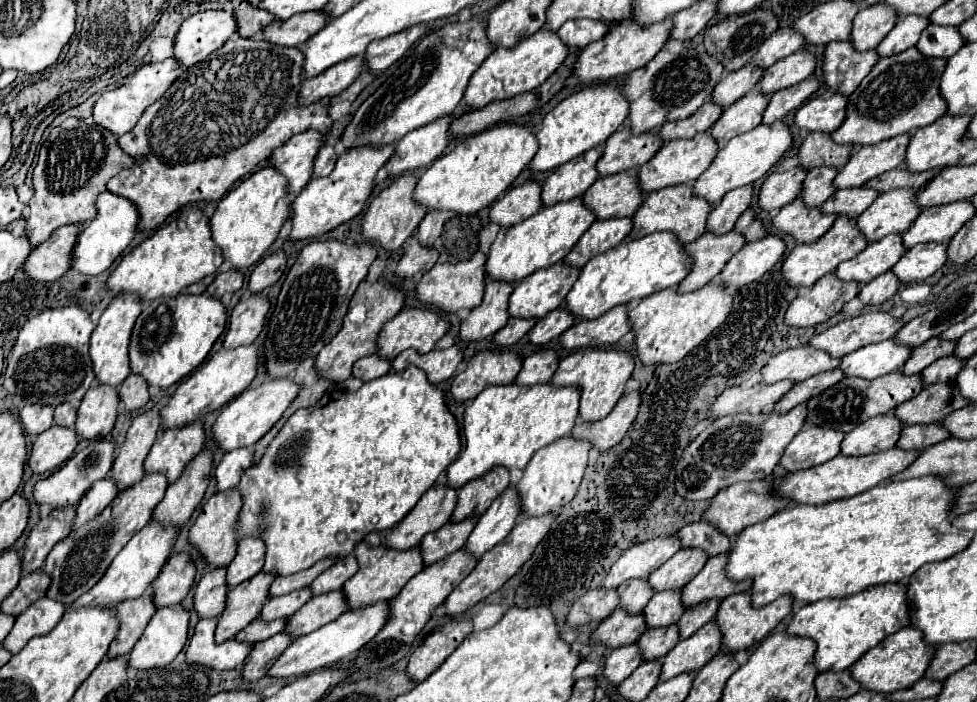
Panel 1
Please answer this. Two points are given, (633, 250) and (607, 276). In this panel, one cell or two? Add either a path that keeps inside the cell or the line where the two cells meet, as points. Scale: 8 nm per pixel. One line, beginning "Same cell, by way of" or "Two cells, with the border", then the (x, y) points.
Same cell, by way of (630, 273)

